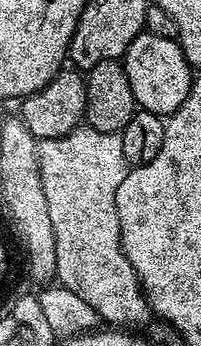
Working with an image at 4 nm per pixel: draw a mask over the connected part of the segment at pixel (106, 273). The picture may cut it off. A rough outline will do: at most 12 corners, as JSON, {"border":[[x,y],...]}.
{"border":[[119,134],[38,143],[58,285],[104,323],[153,322],[123,255]]}

